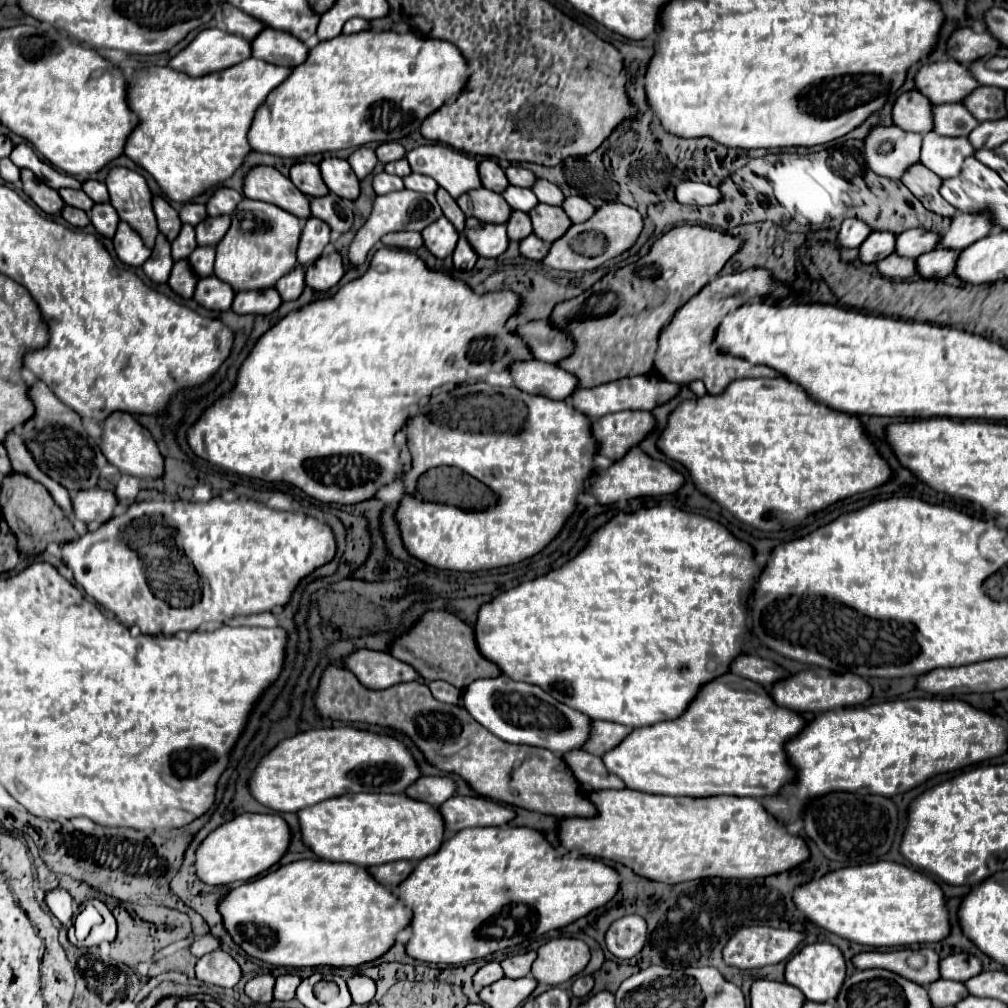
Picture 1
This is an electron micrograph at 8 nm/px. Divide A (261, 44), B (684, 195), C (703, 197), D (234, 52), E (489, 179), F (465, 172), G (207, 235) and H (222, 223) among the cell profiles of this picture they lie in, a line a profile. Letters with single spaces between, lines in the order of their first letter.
A
B C
D
E
F
G H

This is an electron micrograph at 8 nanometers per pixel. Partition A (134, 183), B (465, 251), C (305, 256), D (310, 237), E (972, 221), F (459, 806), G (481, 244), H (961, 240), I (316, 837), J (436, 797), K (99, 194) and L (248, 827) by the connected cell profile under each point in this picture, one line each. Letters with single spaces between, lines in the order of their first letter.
A
B
C D
E H
F
G
I
J
K
L

